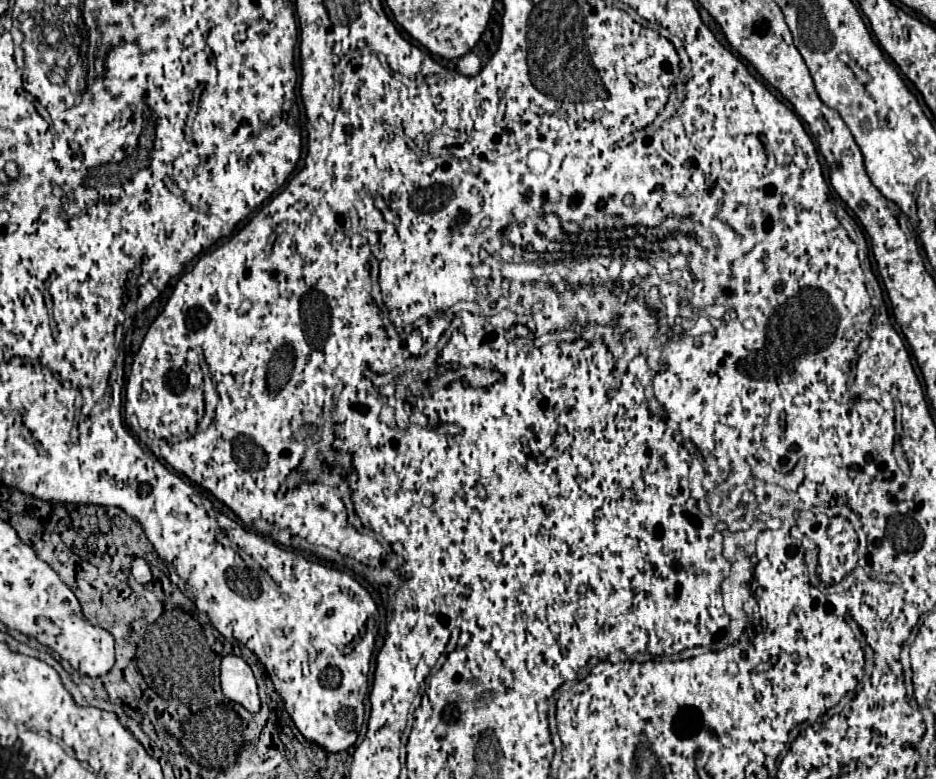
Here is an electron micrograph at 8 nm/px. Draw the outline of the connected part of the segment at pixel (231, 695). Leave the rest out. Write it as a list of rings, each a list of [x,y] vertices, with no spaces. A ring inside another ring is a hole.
[[[226,655],[222,659],[220,683],[222,683],[222,691],[228,699],[240,703],[242,707],[246,707],[252,713],[256,713],[260,709],[254,673],[242,657]]]

